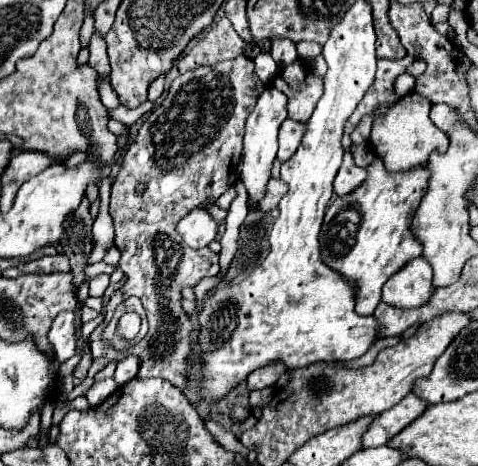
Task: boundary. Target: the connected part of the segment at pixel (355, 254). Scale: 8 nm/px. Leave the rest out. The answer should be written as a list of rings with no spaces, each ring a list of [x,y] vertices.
[[[375,154],[375,160],[365,170],[367,178],[361,186],[347,196],[337,196],[327,206],[319,242],[323,262],[357,282],[359,296],[355,310],[359,314],[373,314],[375,306],[381,302],[381,288],[387,278],[423,250],[423,244],[411,232],[411,216],[427,192],[431,172],[429,166],[415,166],[407,172],[389,172],[379,154]]]

